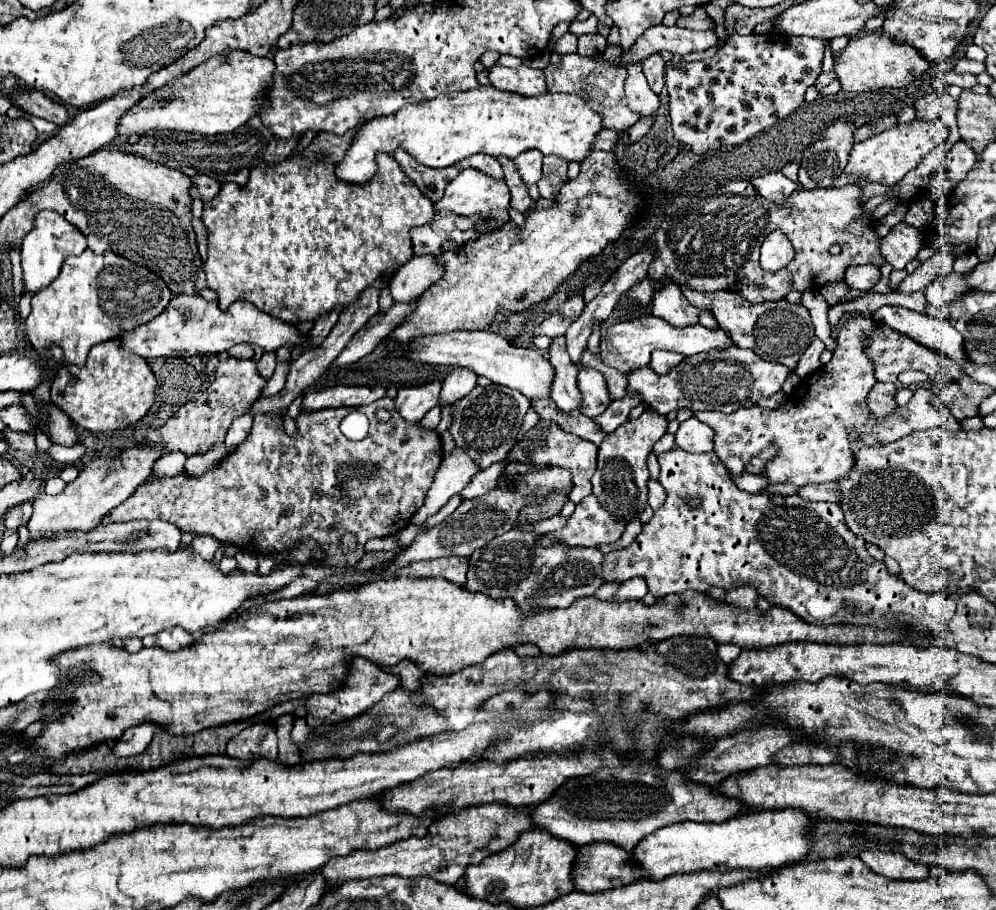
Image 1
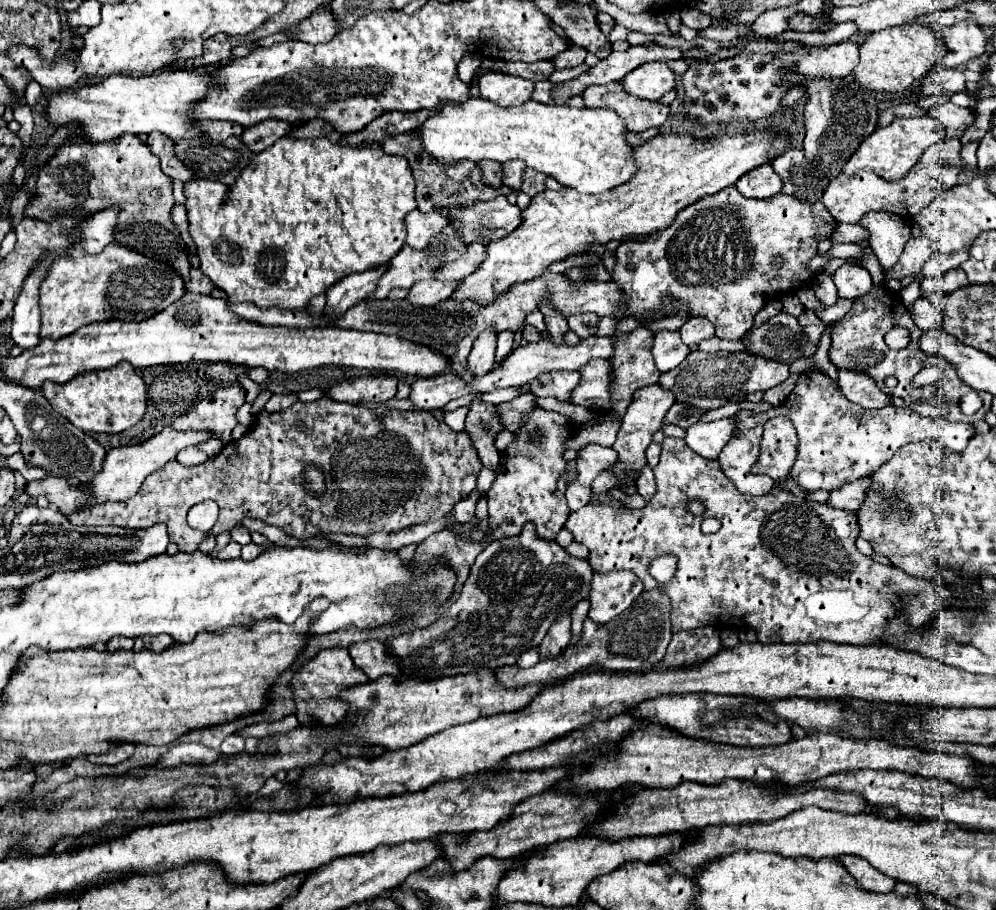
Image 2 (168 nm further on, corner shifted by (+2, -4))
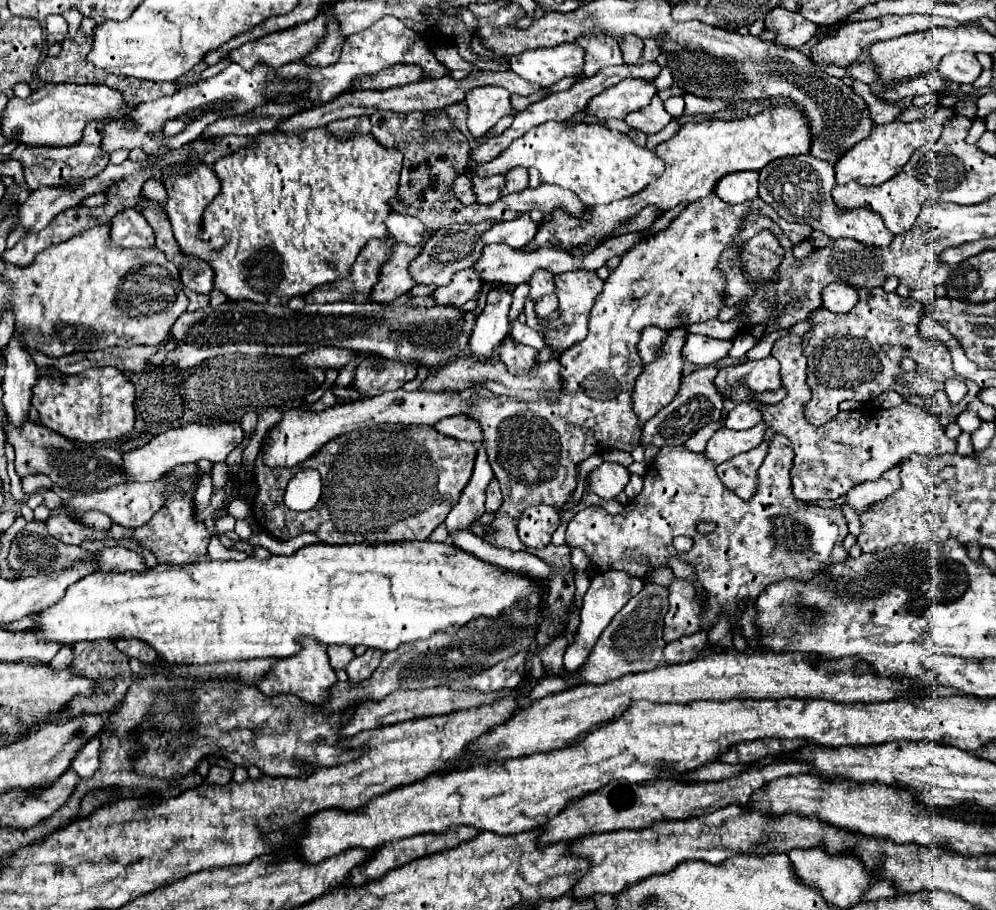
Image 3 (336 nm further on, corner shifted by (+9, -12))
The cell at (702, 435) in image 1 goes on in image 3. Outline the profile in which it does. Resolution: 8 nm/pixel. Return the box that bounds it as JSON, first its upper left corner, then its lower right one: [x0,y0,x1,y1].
[705,422,769,464]

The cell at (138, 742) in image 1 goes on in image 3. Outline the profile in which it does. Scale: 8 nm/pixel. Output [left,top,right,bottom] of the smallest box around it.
[71,738,99,778]

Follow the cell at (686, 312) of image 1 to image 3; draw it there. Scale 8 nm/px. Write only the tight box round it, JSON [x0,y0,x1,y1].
[683,334,733,366]

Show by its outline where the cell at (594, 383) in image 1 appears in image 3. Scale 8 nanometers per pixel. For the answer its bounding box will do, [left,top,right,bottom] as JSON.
[499,334,537,374]

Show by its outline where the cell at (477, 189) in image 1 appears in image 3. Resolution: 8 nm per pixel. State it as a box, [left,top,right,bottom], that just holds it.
[483,214,541,250]

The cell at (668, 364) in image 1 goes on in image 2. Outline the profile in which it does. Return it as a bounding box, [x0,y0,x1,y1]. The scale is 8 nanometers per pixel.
[652,332,690,372]

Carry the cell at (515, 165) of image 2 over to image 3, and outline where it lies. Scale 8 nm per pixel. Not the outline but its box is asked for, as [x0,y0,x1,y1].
[471,174,505,204]

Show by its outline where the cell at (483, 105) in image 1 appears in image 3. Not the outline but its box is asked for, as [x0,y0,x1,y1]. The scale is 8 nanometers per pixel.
[473,122,665,206]

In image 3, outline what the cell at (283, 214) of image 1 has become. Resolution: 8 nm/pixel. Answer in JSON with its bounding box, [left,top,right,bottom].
[161,128,403,306]

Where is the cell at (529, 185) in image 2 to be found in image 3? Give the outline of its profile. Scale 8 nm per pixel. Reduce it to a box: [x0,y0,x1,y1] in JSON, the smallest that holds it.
[501,168,527,196]

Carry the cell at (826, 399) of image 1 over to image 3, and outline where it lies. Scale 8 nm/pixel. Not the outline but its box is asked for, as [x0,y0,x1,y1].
[717,334,957,502]

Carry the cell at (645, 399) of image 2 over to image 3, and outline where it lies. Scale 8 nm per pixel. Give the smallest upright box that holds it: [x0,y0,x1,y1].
[633,316,689,424]

